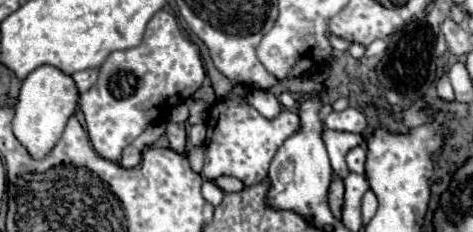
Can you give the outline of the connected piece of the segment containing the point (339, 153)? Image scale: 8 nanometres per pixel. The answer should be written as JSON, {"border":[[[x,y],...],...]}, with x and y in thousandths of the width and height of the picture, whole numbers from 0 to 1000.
{"border":[[[689,560],[689,569],[685,569],[685,612],[689,612],[689,638],[693,638],[693,672],[698,672],[702,733],[706,733],[719,767],[732,767],[732,759],[740,750],[740,733],[736,733],[727,681],[732,681],[736,647],[770,621],[770,586],[765,586],[765,578],[740,578],[740,569]]]}

